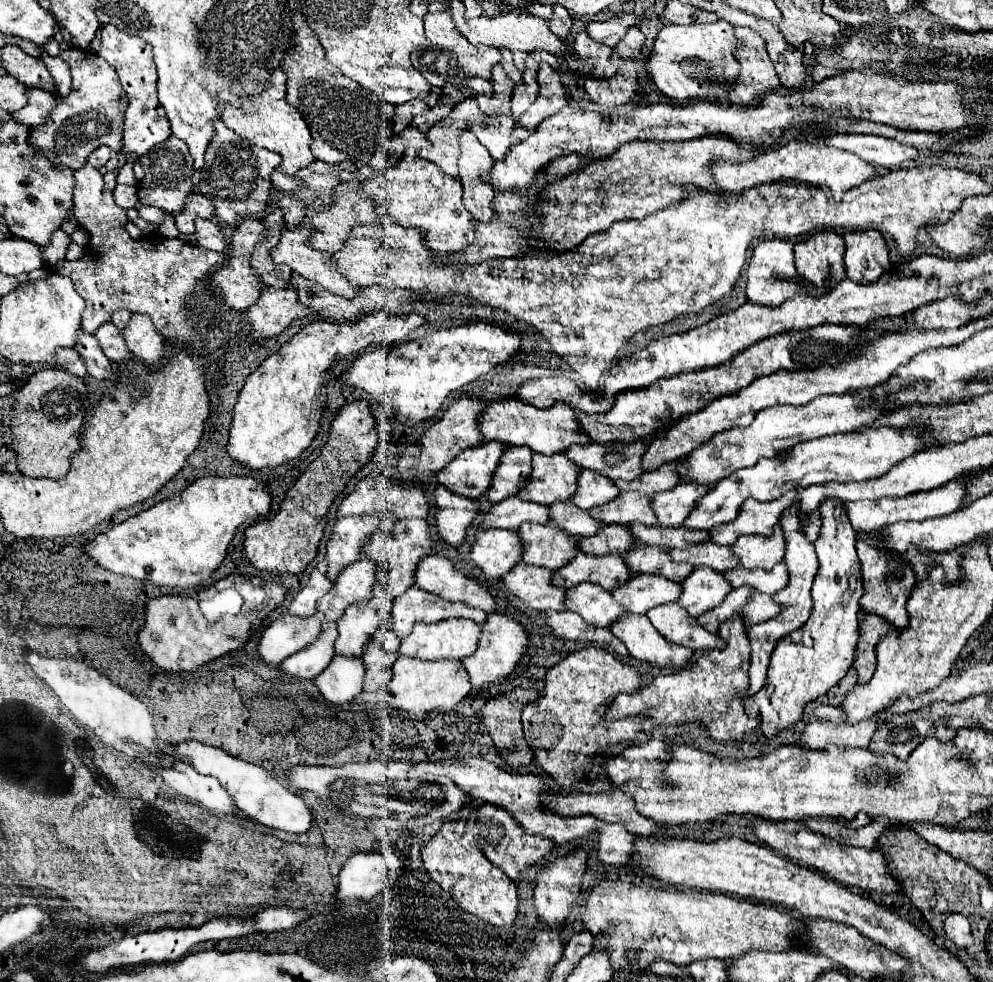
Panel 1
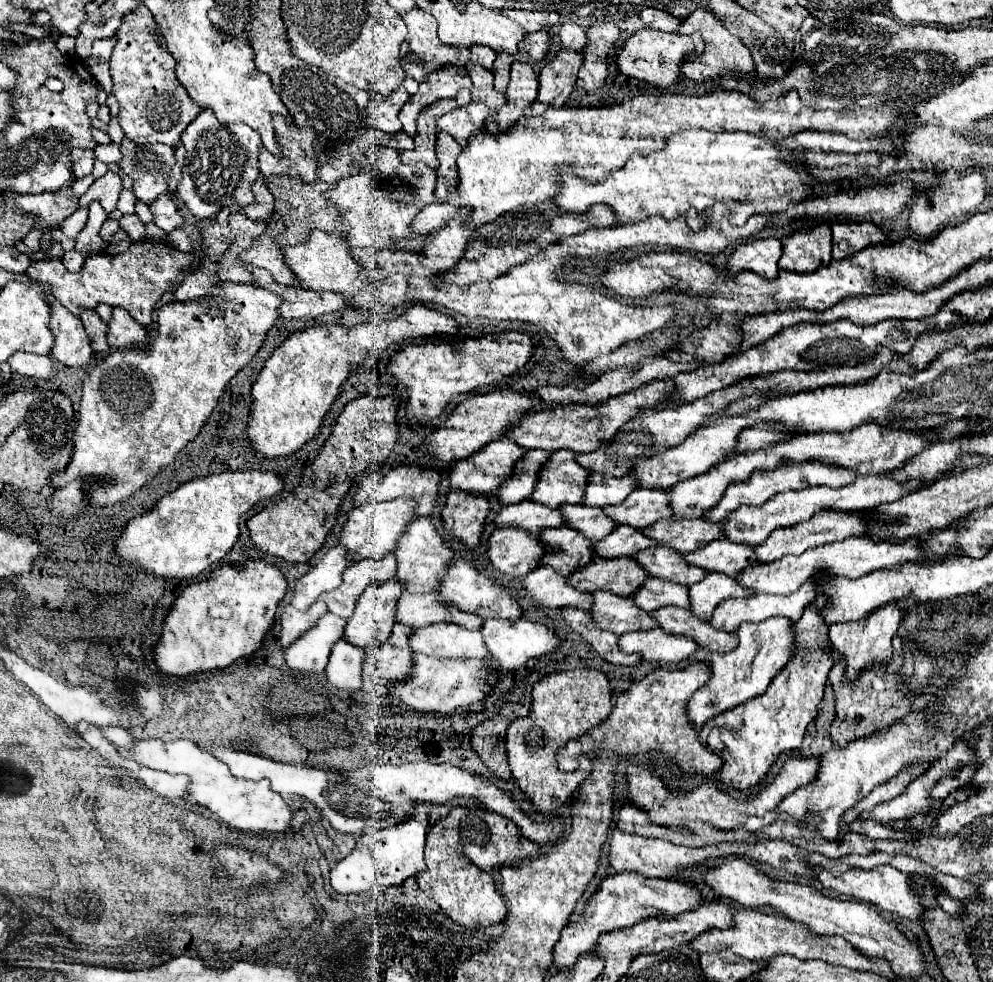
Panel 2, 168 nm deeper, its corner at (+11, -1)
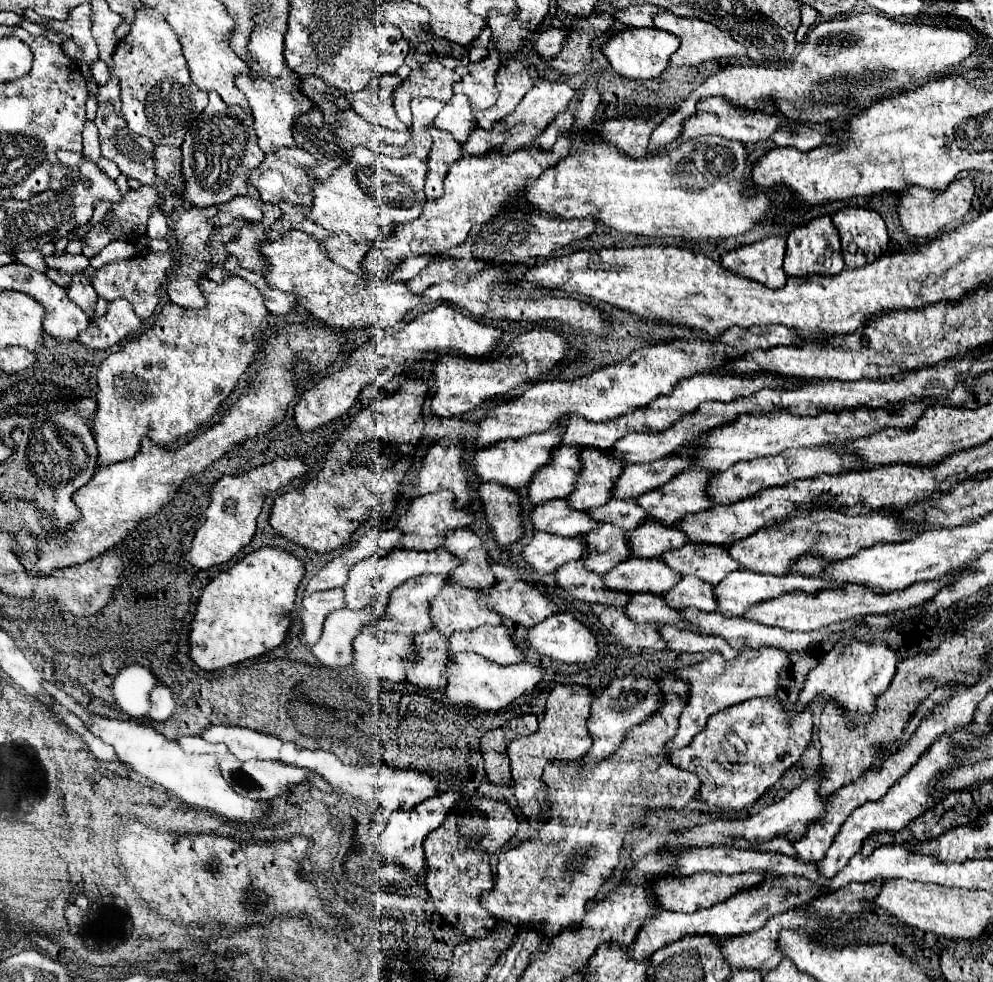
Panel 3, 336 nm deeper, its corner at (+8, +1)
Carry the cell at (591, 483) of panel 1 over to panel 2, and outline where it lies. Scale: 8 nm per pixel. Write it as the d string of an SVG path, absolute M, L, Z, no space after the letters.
M594 474L586 486L586 496L582 504L588 506L612 506L612 504L622 504L626 500L626 496L636 490L638 484L636 480L626 474L622 478L608 478L608 476L600 476Z

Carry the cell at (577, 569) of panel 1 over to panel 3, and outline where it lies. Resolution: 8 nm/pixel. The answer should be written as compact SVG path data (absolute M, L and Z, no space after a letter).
M631 556L631 558L627 558L627 562L619 562L619 566L615 566L615 570L609 570L601 578L607 586L611 586L611 590L617 590L617 592L663 594L663 592L671 590L671 586L675 586L681 576L677 572L673 572L669 566L665 566L663 562L659 562L657 558L633 558Z

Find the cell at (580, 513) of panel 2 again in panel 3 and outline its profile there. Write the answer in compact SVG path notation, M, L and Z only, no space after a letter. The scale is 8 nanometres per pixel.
M611 498L605 506L591 508L591 510L587 510L587 514L591 514L591 518L599 524L609 522L613 526L619 526L619 530L625 530L625 532L635 530L647 518L647 514L637 506L637 502L633 498L631 500Z

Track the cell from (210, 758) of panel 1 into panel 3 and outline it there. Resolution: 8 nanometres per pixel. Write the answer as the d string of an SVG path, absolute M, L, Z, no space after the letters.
M93 716L93 720L95 724L91 726L91 732L99 736L103 742L111 744L121 762L125 762L131 770L149 778L151 782L171 790L187 804L207 808L233 822L257 822L271 812L271 804L267 800L259 802L259 800L251 800L251 798L243 798L241 794L235 794L235 790L227 786L227 780L223 778L217 758L213 754L205 754L205 756L187 754L181 750L177 742L155 732L151 726L143 726L131 720L111 720L103 716Z

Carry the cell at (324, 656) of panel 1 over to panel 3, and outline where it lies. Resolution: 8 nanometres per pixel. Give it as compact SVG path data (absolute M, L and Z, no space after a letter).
M369 608L333 610L325 620L319 642L311 646L311 654L315 656L317 662L321 662L327 668L351 664L353 662L351 640L361 632L363 624L371 622L373 618L375 614Z

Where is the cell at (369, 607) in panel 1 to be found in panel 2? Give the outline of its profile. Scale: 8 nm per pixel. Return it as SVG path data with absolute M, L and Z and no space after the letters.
M388 580L386 584L380 584L380 586L368 586L362 592L360 600L356 602L354 614L348 618L344 638L350 644L356 644L364 650L374 650L380 644L384 644L392 636L392 626L396 622L396 606L402 592L404 592L404 584L400 580Z

